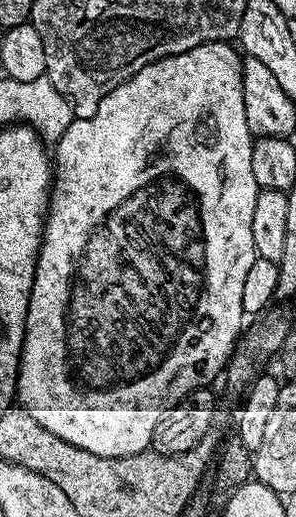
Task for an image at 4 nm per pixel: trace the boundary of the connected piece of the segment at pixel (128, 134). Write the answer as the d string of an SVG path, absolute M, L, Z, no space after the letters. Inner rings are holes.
M209 42L200 44L188 52L180 52L176 56L168 56L140 68L136 76L124 80L112 92L108 92L100 100L100 108L92 112L92 116L87 118L75 118L73 124L60 136L60 140L52 150L52 178L50 187L50 204L48 213L44 219L42 227L42 246L38 249L38 259L36 260L36 272L32 280L32 292L28 300L28 316L26 317L26 331L22 341L22 355L18 365L18 389L16 391L17 405L26 410L40 428L46 428L52 432L52 436L58 436L68 444L76 448L84 448L84 452L96 452L96 456L132 456L141 450L151 449L156 432L156 424L160 424L163 414L172 407L177 406L187 394L210 384L214 377L221 375L225 371L230 355L234 353L235 345L243 333L242 317L244 311L244 284L250 281L250 269L256 257L254 245L252 244L252 212L256 208L256 196L258 195L258 185L256 176L252 176L252 148L254 142L248 128L248 120L244 120L244 88L242 87L242 59L243 55L230 42Z

